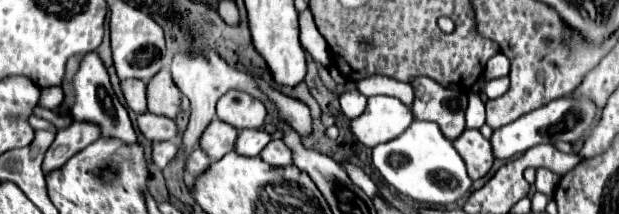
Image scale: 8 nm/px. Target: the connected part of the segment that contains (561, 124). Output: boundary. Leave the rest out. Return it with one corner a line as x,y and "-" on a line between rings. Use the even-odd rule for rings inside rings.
564,96
564,98
552,100
550,104
546,104
546,106
538,108
538,110
518,118
516,122
494,130
492,136
490,136
492,154
498,160
510,160
512,156
524,154
528,148
532,148
536,144
542,144
542,142
554,142
554,140
576,142
584,134
584,130
590,128
594,116
596,116
596,106
588,98
574,100
570,96

